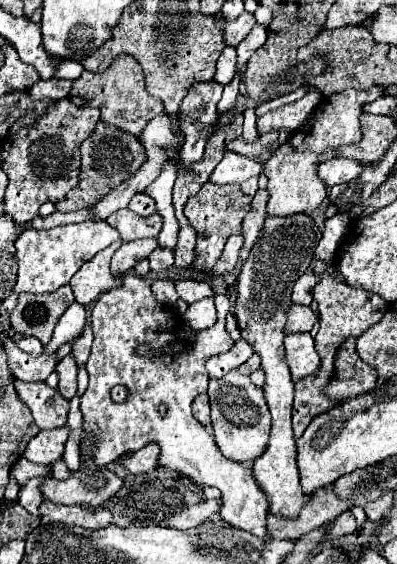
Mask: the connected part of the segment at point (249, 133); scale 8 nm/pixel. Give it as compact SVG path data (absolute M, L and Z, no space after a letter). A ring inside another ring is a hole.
M252 108L244 112L244 134L242 134L242 138L244 138L246 142L256 142L256 140L258 140L256 118L258 118L258 116L254 114L254 110L252 110Z

